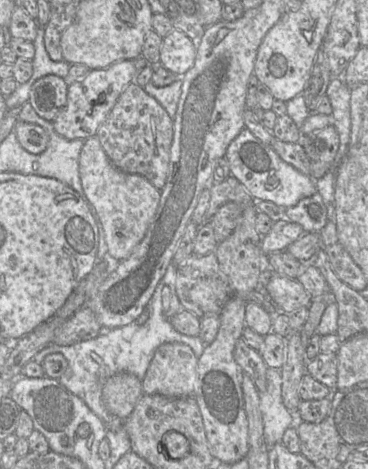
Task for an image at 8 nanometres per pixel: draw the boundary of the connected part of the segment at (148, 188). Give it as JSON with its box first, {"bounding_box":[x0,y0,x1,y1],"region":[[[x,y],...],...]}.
{"bounding_box":[79,134,161,262],"region":[[[96,134],[85,139],[79,156],[79,175],[83,192],[103,226],[108,258],[112,262],[126,259],[145,236],[157,211],[161,190],[139,174],[117,169],[110,162]]]}

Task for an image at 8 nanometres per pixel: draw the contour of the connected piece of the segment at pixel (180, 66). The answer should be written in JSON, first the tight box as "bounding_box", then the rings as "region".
{"bounding_box":[160,28,197,77],"region":[[[173,28],[162,40],[160,65],[178,77],[182,77],[195,61],[197,41]]]}

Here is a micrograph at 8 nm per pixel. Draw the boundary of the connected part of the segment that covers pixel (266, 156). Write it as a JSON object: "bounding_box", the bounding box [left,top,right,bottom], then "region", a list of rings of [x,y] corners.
{"bounding_box":[225,127,317,208],"region":[[[244,127],[228,146],[225,158],[233,175],[253,199],[275,203],[281,208],[296,205],[302,198],[317,192],[315,180],[283,161],[270,145],[263,143]]]}

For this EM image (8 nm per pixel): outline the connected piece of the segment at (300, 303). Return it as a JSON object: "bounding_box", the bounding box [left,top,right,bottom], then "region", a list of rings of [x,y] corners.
{"bounding_box":[265,273,312,314],"region":[[[278,273],[271,275],[265,291],[279,311],[286,314],[302,307],[308,307],[312,301],[312,296],[297,279]]]}

